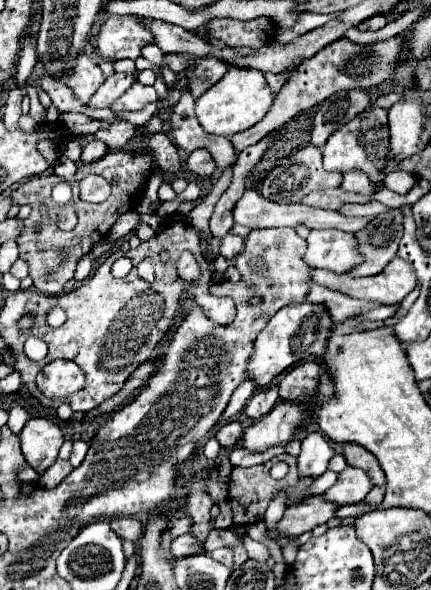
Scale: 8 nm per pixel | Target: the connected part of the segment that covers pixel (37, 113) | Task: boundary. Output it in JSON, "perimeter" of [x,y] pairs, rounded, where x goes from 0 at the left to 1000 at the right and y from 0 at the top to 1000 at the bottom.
{"perimeter":[[[67,146],[63,149],[63,161],[70,166],[67,195],[72,195],[86,208],[100,208],[100,202],[104,202],[104,181],[93,176],[86,153]]]}

